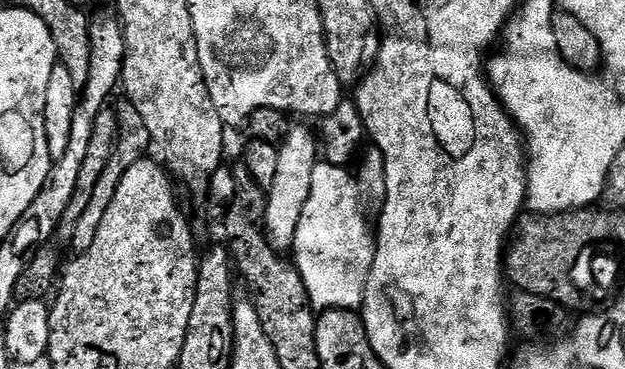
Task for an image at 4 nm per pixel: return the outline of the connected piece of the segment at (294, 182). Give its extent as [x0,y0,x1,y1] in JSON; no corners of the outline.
[263,125,317,254]

